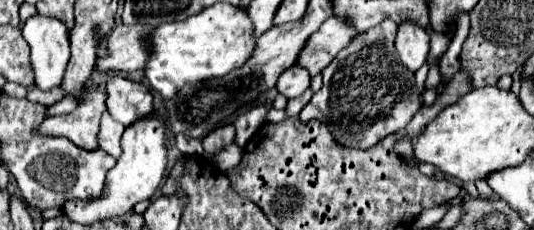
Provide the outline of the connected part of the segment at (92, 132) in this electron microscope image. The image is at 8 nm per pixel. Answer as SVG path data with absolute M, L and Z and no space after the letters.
M87 89L79 99L79 107L75 107L67 115L45 117L45 121L37 127L37 135L49 137L67 137L77 147L87 151L97 149L97 133L99 119L105 111L105 93L99 89Z

